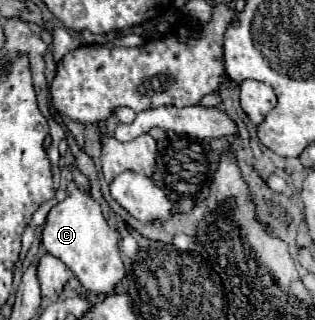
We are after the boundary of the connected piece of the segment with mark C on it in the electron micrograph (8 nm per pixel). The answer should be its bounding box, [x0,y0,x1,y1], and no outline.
[41,182,125,294]

